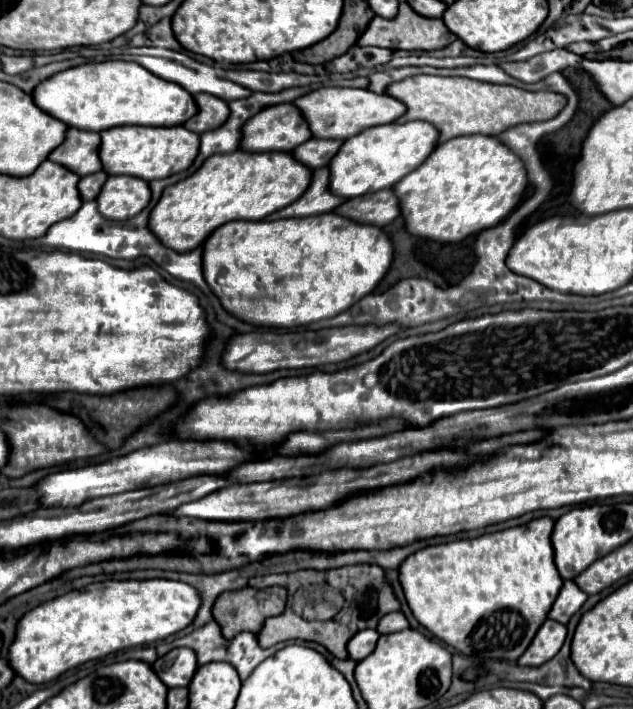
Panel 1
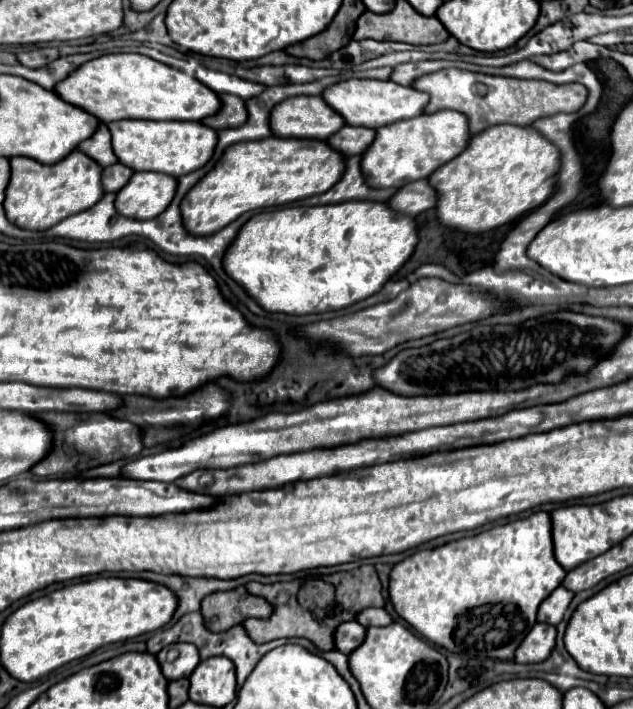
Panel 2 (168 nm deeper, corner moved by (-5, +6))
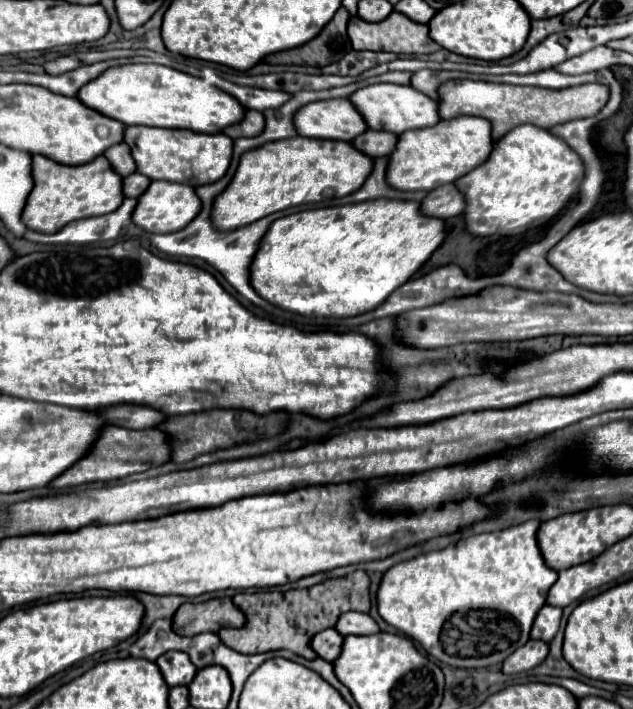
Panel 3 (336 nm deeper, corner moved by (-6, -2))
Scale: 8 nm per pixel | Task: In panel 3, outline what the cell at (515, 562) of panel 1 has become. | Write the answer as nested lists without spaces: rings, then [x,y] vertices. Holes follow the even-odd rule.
[[[528,520],[506,530],[474,534],[458,544],[420,554],[412,560],[394,564],[384,572],[376,602],[382,620],[408,638],[418,642],[436,660],[454,668],[488,668],[504,662],[508,654],[524,646],[530,638],[532,622],[538,610],[546,604],[546,594],[558,574],[542,560],[536,532],[540,520]]]

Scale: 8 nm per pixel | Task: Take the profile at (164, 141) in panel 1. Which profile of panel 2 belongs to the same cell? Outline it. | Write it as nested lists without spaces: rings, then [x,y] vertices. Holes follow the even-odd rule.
[[[117,120],[109,122],[111,144],[117,160],[131,170],[153,170],[161,174],[171,174],[173,178],[185,176],[201,166],[213,154],[215,130],[203,126],[201,122],[155,122],[155,120]]]

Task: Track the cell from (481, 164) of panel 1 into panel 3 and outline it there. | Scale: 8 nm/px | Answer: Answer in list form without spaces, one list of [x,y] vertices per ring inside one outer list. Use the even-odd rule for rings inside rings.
[[[522,124],[510,130],[504,138],[500,138],[494,144],[490,158],[480,168],[474,168],[472,172],[456,180],[456,186],[466,198],[464,216],[466,216],[466,226],[472,234],[476,236],[492,236],[492,234],[514,236],[530,228],[552,222],[578,194],[582,180],[584,180],[584,162],[560,136],[552,134],[550,130],[538,128],[534,124],[530,126]]]

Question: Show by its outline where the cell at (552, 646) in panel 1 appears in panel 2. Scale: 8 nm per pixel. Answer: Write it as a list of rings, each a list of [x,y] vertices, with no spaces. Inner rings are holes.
[[[537,622],[533,630],[527,634],[527,638],[521,642],[519,650],[515,652],[515,662],[519,664],[531,664],[531,662],[543,662],[553,646],[555,646],[557,630],[553,624]]]

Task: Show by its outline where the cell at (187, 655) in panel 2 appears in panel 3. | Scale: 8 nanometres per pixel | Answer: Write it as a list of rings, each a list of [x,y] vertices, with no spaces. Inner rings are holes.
[[[166,652],[156,660],[156,664],[168,686],[188,686],[196,674],[196,666],[184,652]]]

